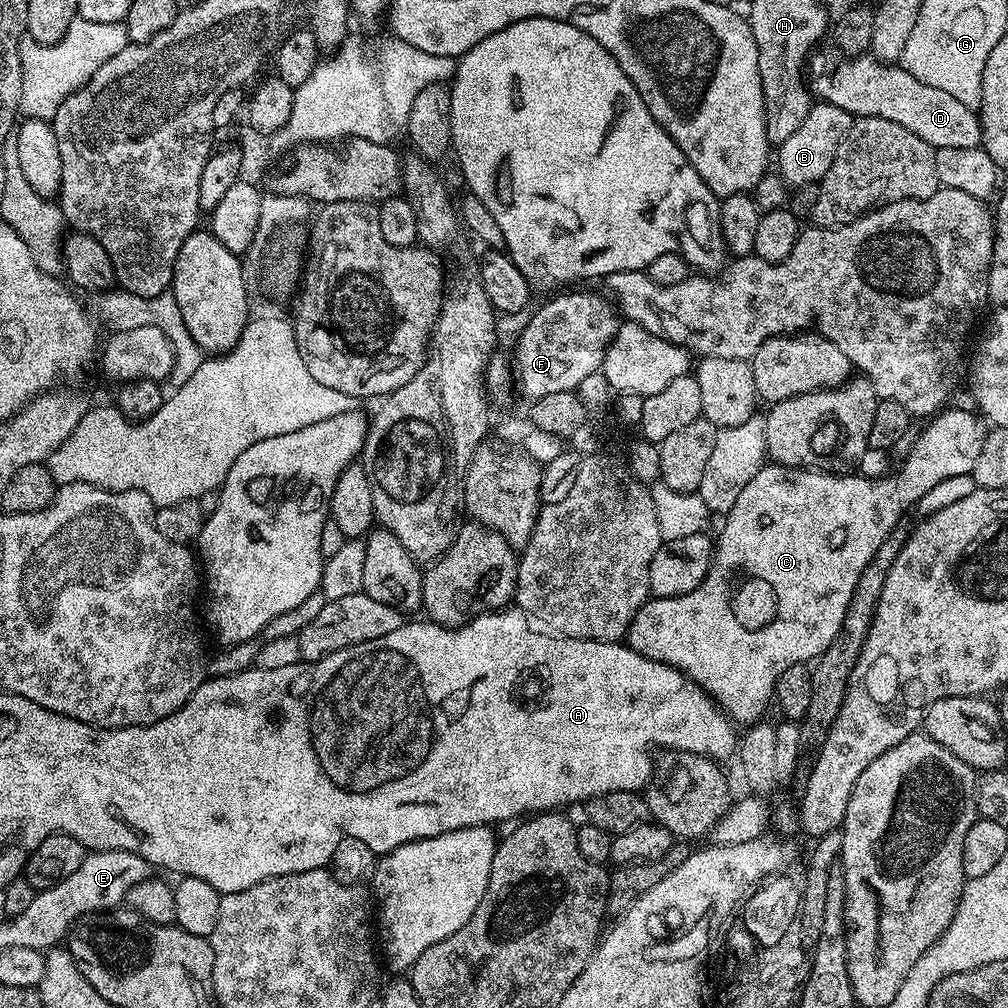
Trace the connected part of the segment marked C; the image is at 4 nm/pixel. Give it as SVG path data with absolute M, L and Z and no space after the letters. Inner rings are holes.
M948 406L935 413L925 424L928 425L917 434L916 441L913 442L912 449L908 452L908 457L900 464L900 469L893 476L880 476L877 480L867 480L864 476L848 476L852 474L833 474L811 468L788 468L785 464L765 463L743 487L742 492L734 501L733 508L723 517L724 525L720 528L720 537L718 535L715 537L712 565L706 578L697 588L690 590L690 594L649 598L641 605L628 621L626 633L628 647L646 658L669 664L680 672L685 672L694 683L702 685L708 691L709 696L728 713L733 721L757 721L761 717L759 714L767 700L773 699L776 683L782 670L786 670L786 666L815 661L836 641L837 636L840 635L842 622L846 618L846 610L852 601L854 586L858 586L858 578L862 570L866 570L878 546L894 532L892 530L903 516L904 511L908 507L911 509L916 506L922 496L932 490L938 482L943 482L946 478L966 475L974 470L974 462L978 462L978 453L982 450L982 442L986 435L985 425L975 411L967 412L955 406Z

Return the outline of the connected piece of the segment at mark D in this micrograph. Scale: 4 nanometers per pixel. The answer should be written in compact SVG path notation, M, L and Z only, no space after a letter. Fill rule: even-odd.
M871 54L843 59L810 80L813 97L846 110L854 118L881 116L886 118L886 122L898 122L898 126L914 130L922 142L934 149L981 147L979 115L958 102L958 98L946 94L946 90L926 86L926 82L918 82L918 78L914 78L914 74L907 72L899 63L878 60Z

